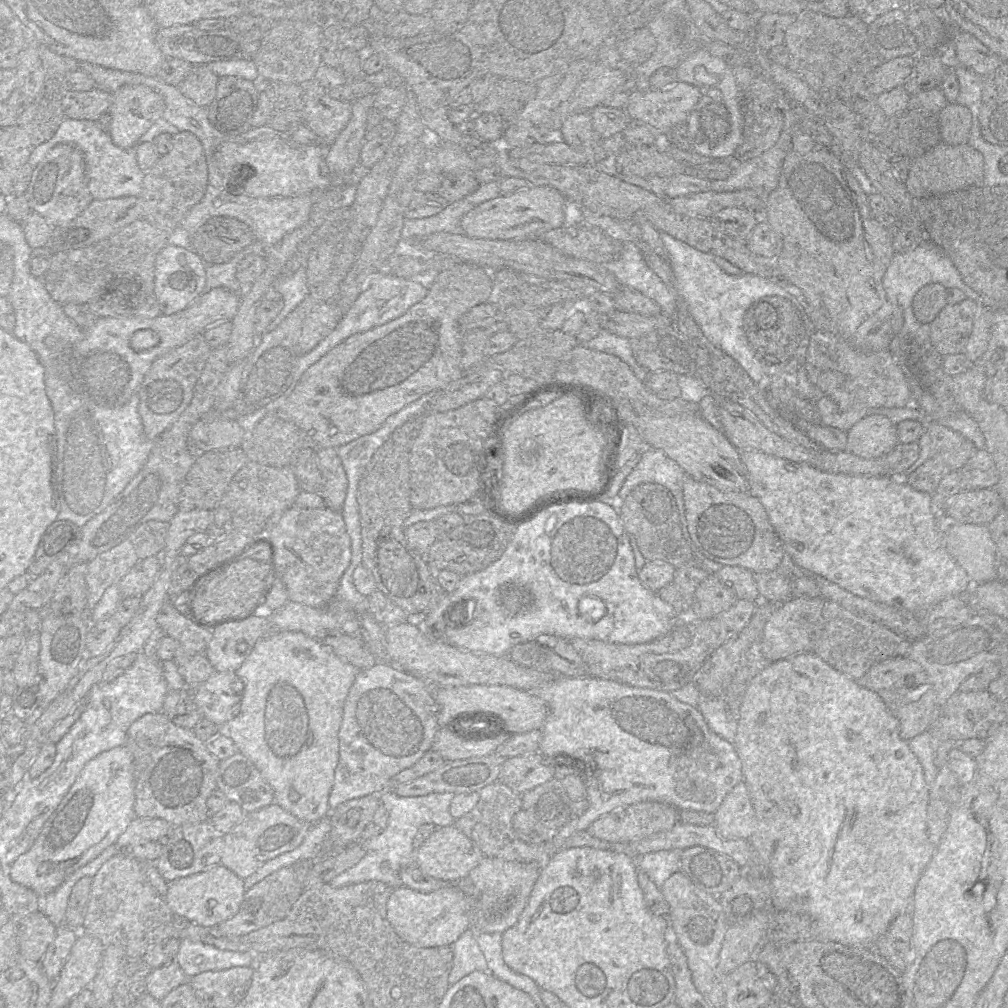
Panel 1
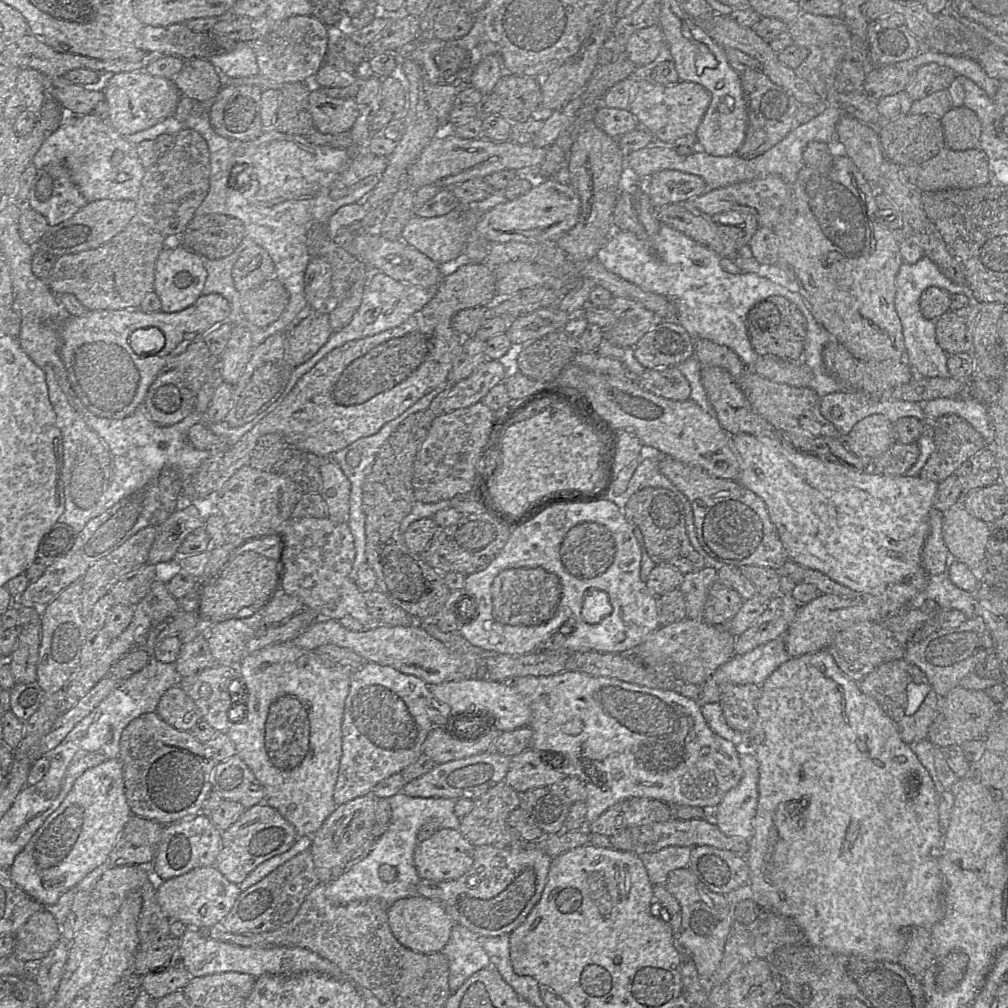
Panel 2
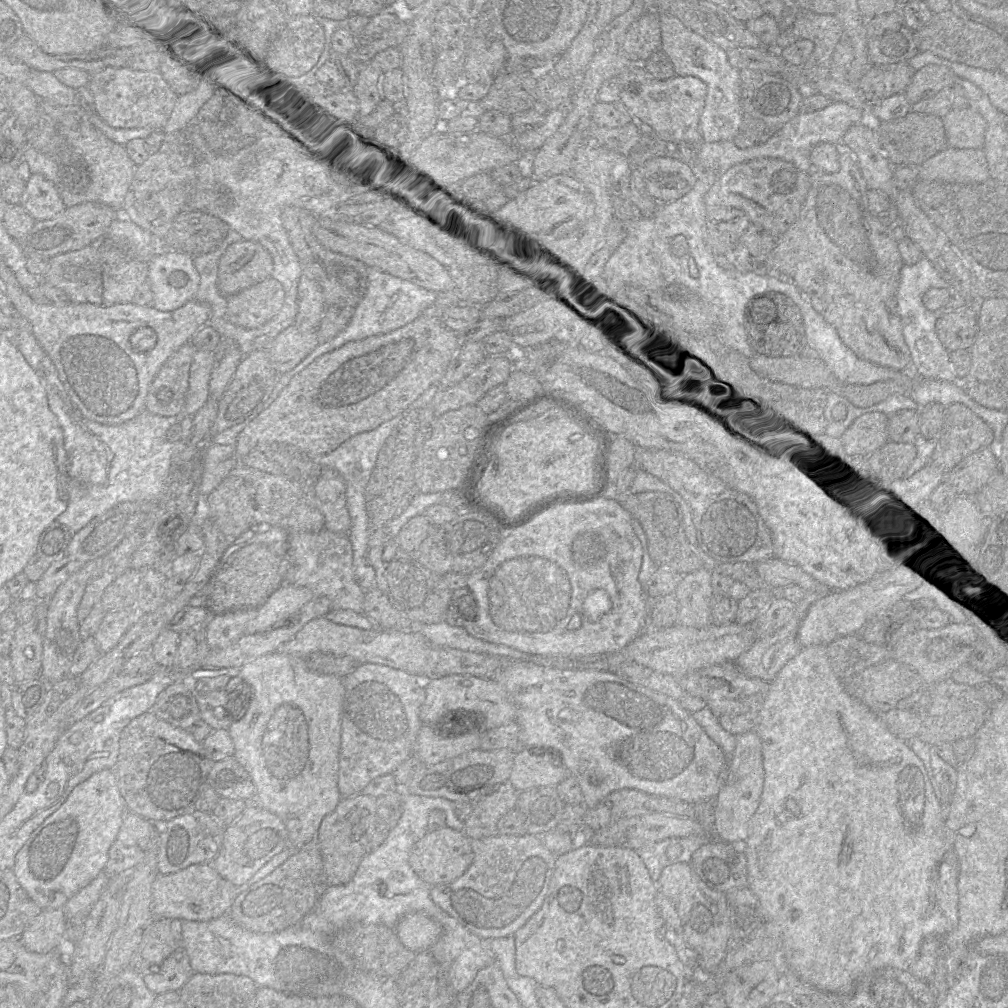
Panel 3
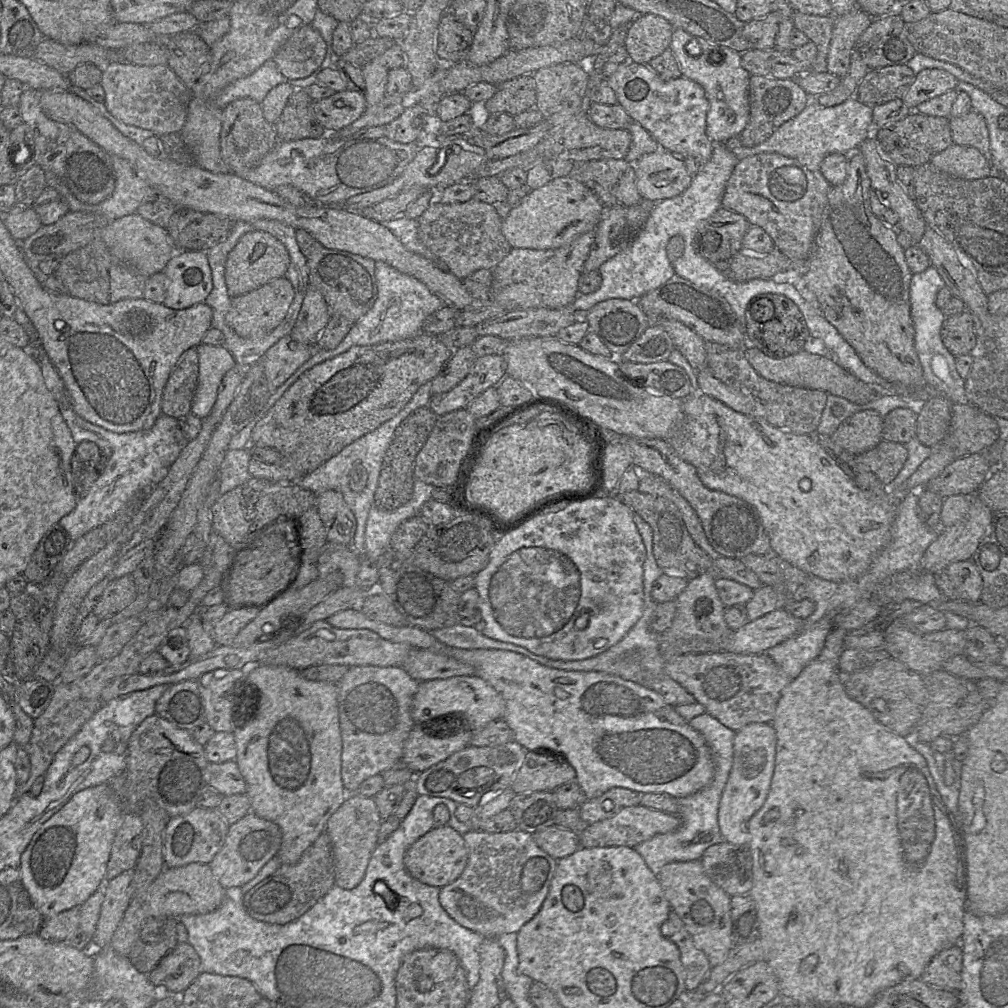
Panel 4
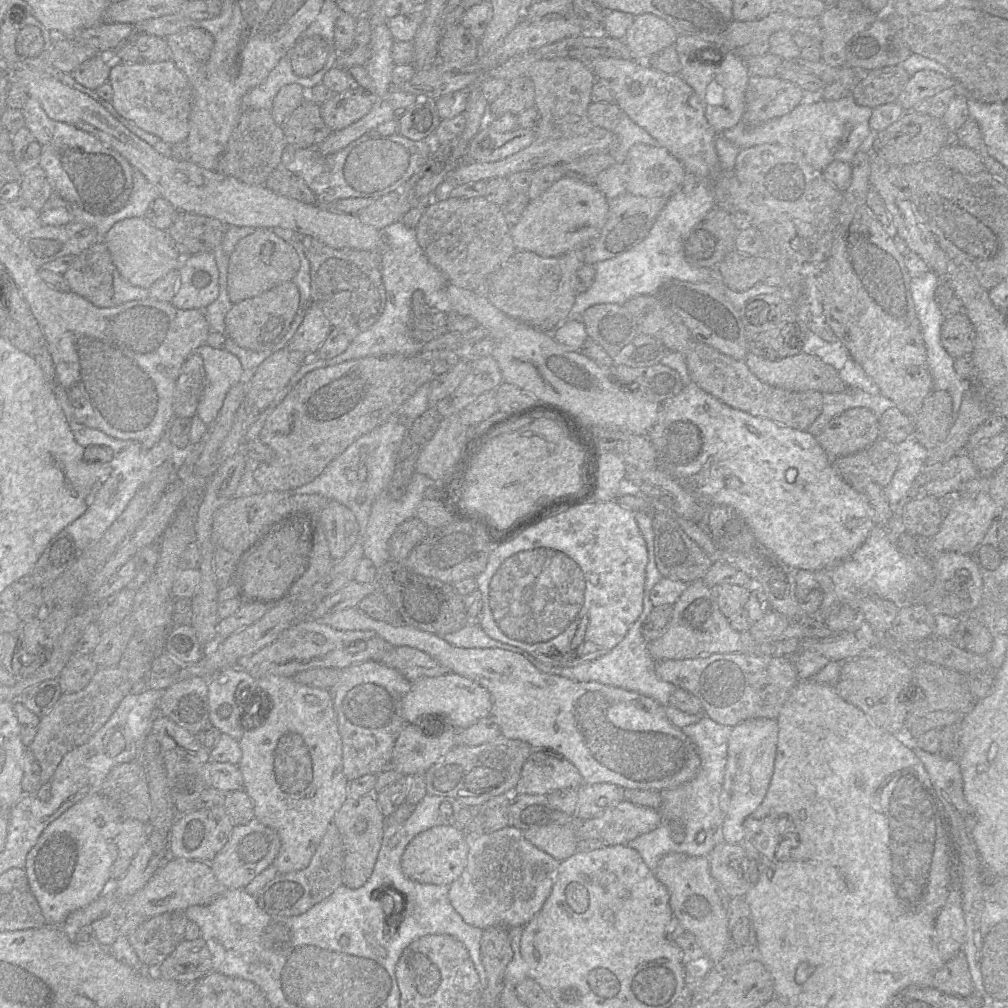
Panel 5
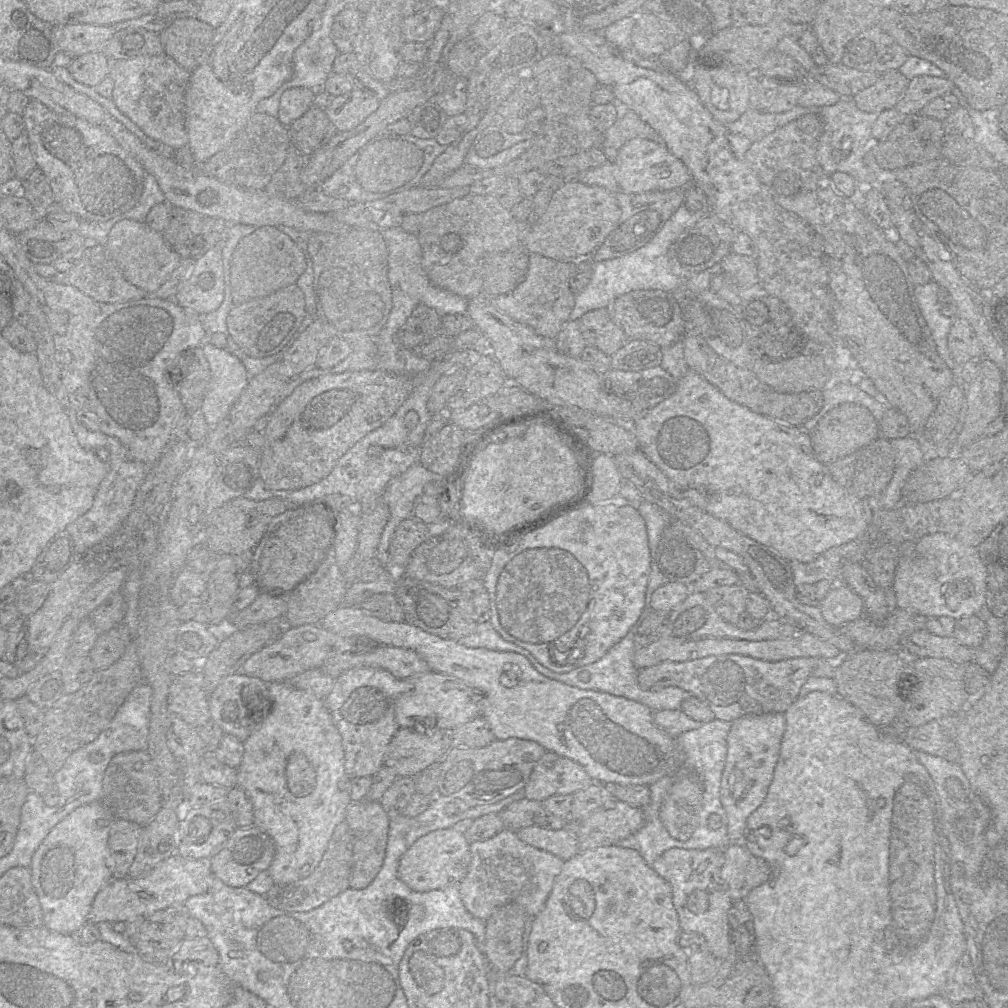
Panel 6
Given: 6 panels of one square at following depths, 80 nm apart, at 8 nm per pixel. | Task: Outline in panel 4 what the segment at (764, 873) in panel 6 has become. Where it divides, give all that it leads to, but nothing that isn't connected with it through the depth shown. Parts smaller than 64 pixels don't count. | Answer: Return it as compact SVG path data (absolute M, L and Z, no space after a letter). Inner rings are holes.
M727 841L708 847L700 862L710 880L730 897L750 893L752 857L747 846Z

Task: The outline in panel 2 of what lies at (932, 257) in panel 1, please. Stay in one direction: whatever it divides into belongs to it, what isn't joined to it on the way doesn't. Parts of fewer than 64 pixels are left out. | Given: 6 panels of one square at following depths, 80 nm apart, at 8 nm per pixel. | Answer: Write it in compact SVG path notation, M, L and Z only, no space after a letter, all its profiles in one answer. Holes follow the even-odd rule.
M923 256L914 264L902 263L897 273L896 294L894 305L902 326L902 334L907 355L907 363L918 377L951 377L947 368L947 357L935 338L935 322L922 315L919 307L919 300L922 292L928 287L939 287L950 294L964 294L972 300L971 289L966 284L956 284L945 277L936 264L928 257Z

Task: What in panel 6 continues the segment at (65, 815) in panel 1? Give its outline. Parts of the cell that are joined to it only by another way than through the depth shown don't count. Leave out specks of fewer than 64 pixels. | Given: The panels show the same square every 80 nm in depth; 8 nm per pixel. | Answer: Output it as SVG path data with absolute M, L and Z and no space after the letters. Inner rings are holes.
M101 801L80 806L53 828L35 851L29 869L48 929L70 935L88 922L95 896L113 879L108 839L114 820Z

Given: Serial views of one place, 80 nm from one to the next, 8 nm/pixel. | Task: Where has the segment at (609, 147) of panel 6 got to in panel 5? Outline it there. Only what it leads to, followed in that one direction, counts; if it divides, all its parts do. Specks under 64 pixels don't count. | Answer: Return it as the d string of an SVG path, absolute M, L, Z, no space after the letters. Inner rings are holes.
M622 111L620 121L612 132L615 140L609 154L614 158L615 163L626 163L628 152L633 145L660 147L656 139Z

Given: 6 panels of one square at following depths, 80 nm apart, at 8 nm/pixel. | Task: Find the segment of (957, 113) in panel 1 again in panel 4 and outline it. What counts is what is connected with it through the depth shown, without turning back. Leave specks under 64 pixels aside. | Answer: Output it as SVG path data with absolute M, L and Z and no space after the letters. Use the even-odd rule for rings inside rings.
M971 110L963 116L949 117L949 124L954 144L976 148L991 163L989 132L981 114Z

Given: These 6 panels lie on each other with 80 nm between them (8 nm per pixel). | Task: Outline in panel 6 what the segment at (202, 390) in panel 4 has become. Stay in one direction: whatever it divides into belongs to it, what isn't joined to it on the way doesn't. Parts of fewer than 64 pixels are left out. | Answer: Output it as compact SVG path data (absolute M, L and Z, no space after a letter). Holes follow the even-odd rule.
M204 343L202 350L210 367L210 383L200 407L209 427L230 415L250 379L243 363L225 349Z

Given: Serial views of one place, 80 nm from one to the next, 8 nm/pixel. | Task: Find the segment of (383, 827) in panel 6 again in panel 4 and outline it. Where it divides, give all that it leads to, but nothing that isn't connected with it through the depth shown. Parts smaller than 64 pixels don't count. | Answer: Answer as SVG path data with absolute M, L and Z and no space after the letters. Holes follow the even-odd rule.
M348 794L343 803L329 817L326 824L334 858L335 884L343 889L353 889L365 875L371 855L378 845L377 835L382 822L373 797Z

